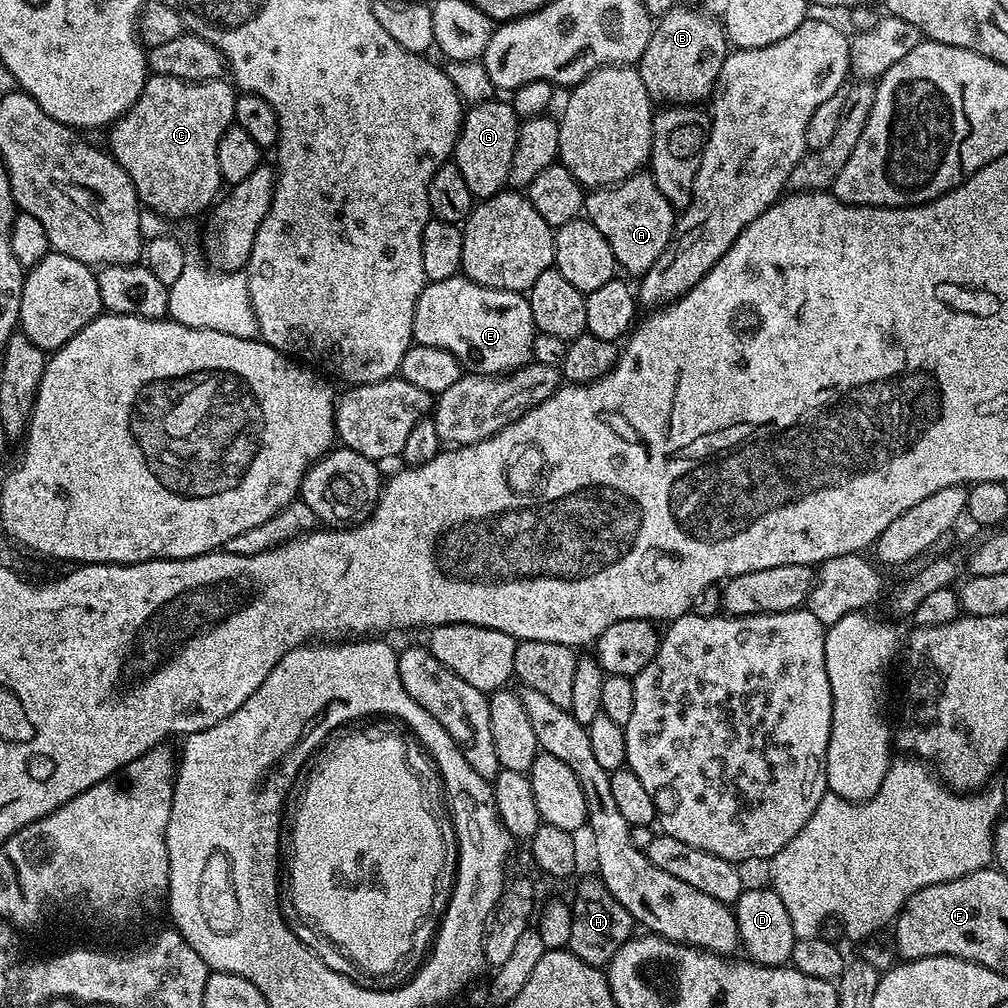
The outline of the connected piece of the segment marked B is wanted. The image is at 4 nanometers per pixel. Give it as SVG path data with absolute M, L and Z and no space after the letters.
M672 8L661 20L659 17L655 21L650 42L638 61L638 71L653 101L668 106L696 106L711 97L729 51L728 37L717 17L715 20L712 16L703 16L692 8Z

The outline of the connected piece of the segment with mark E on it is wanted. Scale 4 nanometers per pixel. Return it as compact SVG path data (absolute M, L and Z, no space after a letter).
M463 274L425 283L412 319L412 338L415 343L446 350L469 373L482 376L498 376L513 372L515 368L523 368L529 363L532 343L537 335L536 323L530 314L530 302L525 293L483 288Z

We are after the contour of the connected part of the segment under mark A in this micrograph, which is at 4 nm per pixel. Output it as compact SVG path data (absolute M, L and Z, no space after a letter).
M641 170L627 176L622 182L608 188L594 188L585 195L583 215L596 227L610 244L617 265L629 272L632 278L639 278L660 260L660 255L672 240L678 219L672 204L658 190L655 175Z

